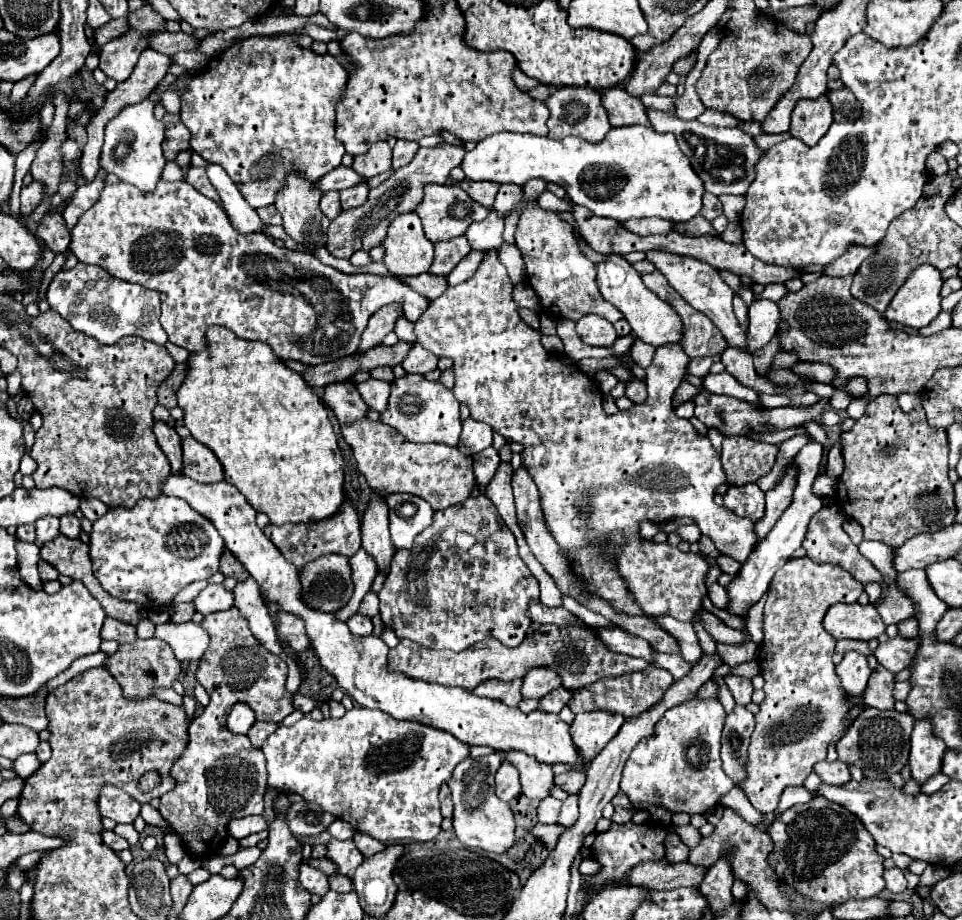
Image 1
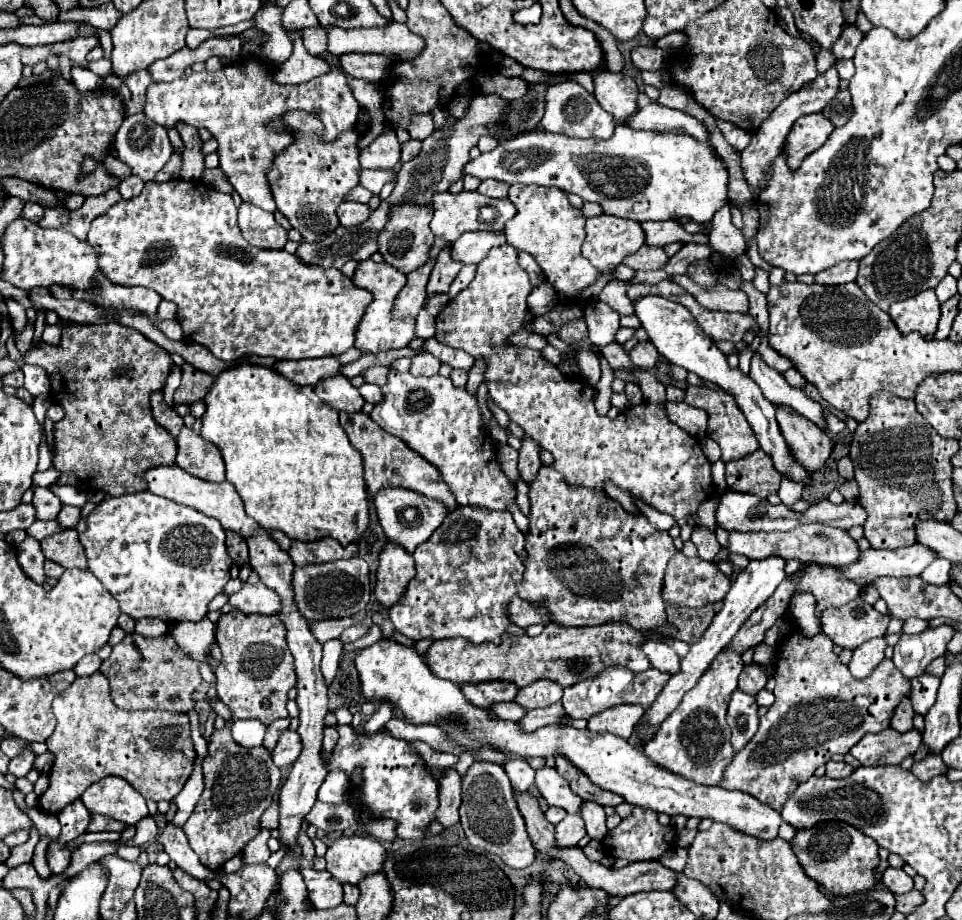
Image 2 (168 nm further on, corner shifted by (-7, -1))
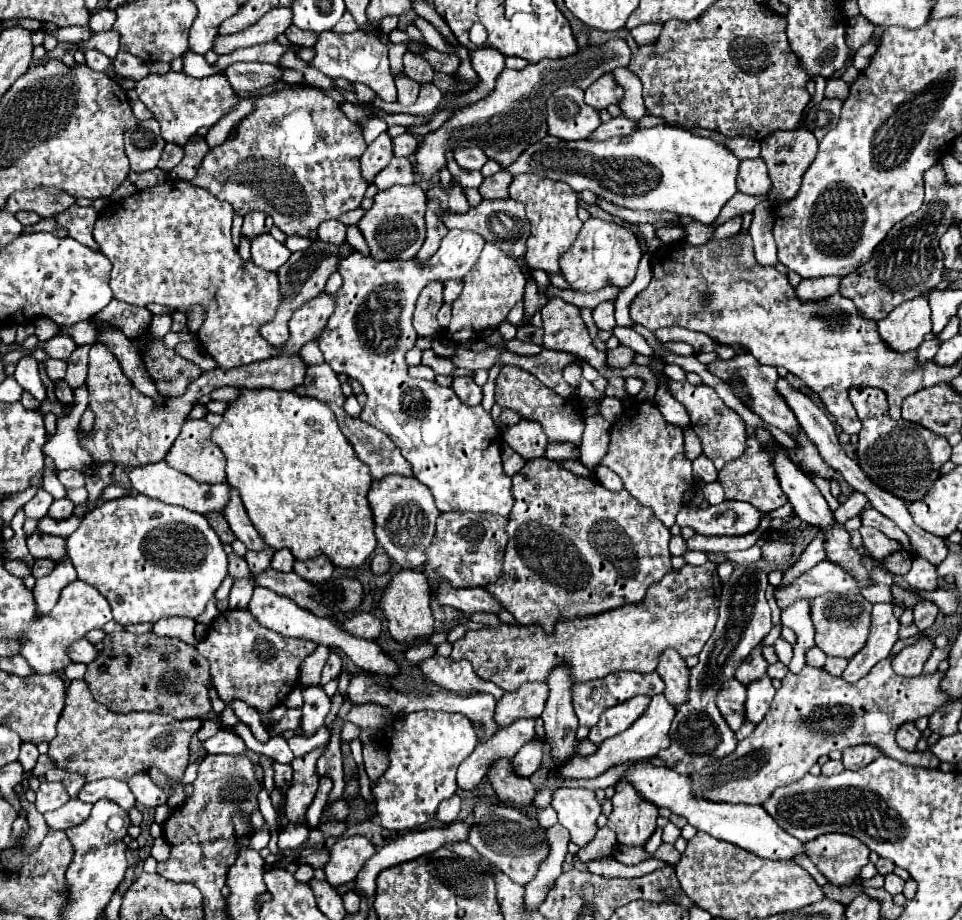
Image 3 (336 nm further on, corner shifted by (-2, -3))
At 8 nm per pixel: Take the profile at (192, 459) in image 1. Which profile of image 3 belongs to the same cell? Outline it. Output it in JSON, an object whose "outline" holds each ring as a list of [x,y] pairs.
{"outline":[[[187,420],[167,452],[165,462],[195,480],[209,484],[225,482],[225,456],[211,440],[211,432],[213,426],[209,422]]]}

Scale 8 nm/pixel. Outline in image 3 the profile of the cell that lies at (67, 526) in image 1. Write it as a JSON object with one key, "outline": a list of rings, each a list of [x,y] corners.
{"outline":[[[69,498],[55,500],[49,508],[49,516],[55,520],[63,520],[63,518],[69,518],[73,514],[73,508],[75,508],[75,504]]]}

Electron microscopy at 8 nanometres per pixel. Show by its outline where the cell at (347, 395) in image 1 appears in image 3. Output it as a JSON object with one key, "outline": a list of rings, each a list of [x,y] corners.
{"outline":[[[325,362],[307,368],[305,390],[307,390],[307,396],[311,396],[315,400],[337,404],[337,406],[345,404],[345,396],[341,392],[341,384],[337,380],[337,374]]]}

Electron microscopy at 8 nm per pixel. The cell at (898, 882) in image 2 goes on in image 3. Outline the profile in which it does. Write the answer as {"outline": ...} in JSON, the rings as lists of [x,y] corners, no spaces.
{"outline":[[[887,874],[887,876],[885,876],[885,890],[891,892],[893,896],[895,896],[895,894],[901,894],[901,890],[903,890],[903,880],[901,880],[899,876],[895,876],[895,874]]]}

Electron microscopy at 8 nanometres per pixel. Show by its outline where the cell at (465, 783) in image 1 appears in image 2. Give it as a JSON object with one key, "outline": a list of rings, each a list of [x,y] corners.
{"outline":[[[474,762],[462,776],[462,806],[460,824],[472,846],[496,854],[510,868],[526,868],[534,862],[536,850],[526,834],[524,818],[516,806],[510,780],[502,766],[490,762]]]}

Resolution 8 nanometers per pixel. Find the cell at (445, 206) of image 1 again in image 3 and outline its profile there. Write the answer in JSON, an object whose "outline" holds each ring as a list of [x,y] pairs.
{"outline":[[[483,200],[477,208],[469,208],[467,214],[443,214],[443,222],[447,228],[461,228],[461,230],[471,230],[481,234],[487,242],[499,242],[499,250],[511,258],[517,260],[517,264],[521,266],[525,278],[529,280],[529,266],[525,260],[525,242],[531,234],[531,224],[525,216],[525,204],[517,202],[517,200]]]}

